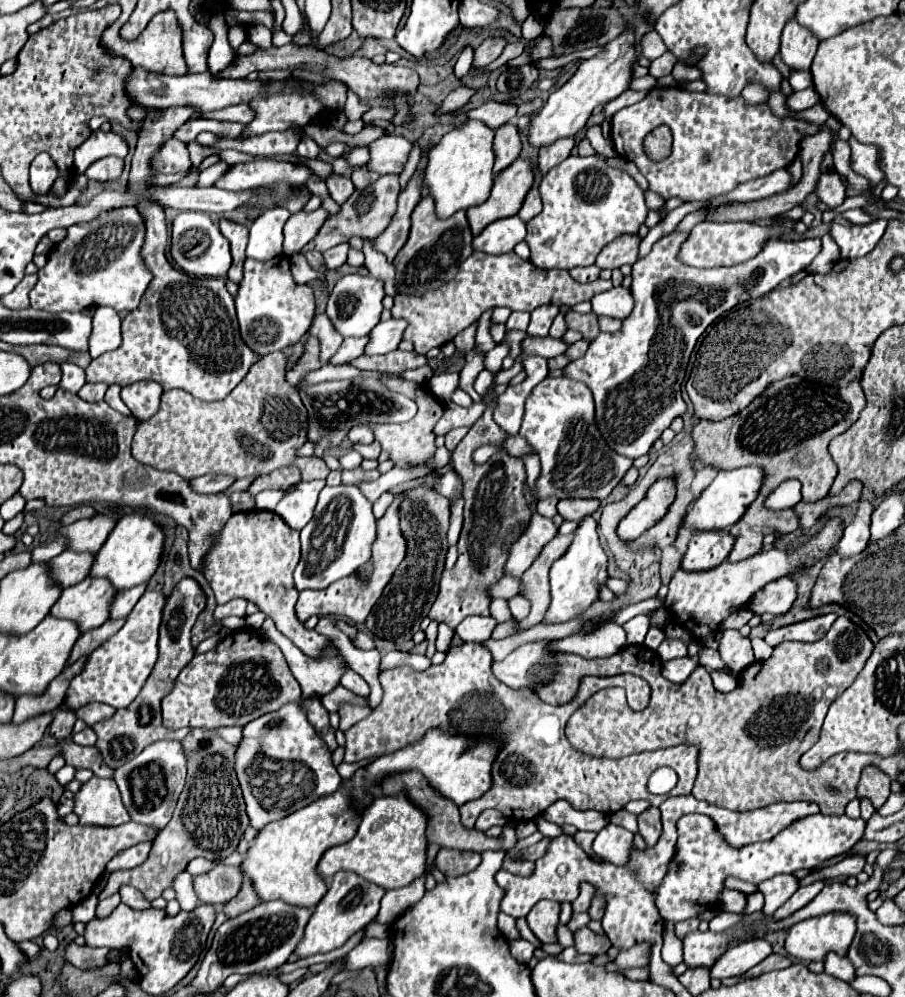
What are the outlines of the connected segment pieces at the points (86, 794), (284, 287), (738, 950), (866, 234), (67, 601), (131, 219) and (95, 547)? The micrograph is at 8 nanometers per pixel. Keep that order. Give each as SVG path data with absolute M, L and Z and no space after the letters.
M91 777L81 791L75 793L73 813L79 817L79 825L115 827L131 821L113 779Z
M277 255L271 261L245 261L235 307L243 341L255 353L267 355L297 343L309 331L315 315L315 297L309 285L297 285L293 281L291 259L287 255Z
M753 939L731 947L711 969L711 977L727 979L747 973L751 967L761 963L767 955L771 955L771 945L765 939Z
M882 218L864 225L831 223L829 235L838 242L842 259L853 260L867 255L879 243L887 224Z
M87 577L77 585L65 587L59 601L53 605L51 615L77 621L81 633L95 629L109 619L115 587L107 579Z
M137 207L103 213L99 221L87 225L73 225L67 229L67 237L49 251L47 265L39 269L39 281L29 293L31 307L51 313L83 311L99 305L109 305L117 313L137 309L153 277L141 257L143 243L145 219Z
M101 513L91 519L83 519L59 529L59 535L69 539L69 549L75 551L91 551L97 553L107 541L109 533L117 525L119 517L113 513Z

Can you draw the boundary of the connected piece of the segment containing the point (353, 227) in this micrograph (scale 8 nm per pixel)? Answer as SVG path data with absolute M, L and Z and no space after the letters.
M383 175L375 183L371 183L367 189L353 191L353 195L341 205L341 211L327 217L327 221L319 229L317 237L313 241L309 241L309 245L306 245L301 253L314 249L323 253L339 243L349 243L351 237L375 239L387 227L389 217L393 217L393 213L397 209L397 197L399 197L399 177L395 177L395 175Z

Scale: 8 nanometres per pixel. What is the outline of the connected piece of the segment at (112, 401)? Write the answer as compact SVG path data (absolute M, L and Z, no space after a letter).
M117 384L110 385L105 393L104 400L123 415L131 416L131 412L120 397L121 387Z

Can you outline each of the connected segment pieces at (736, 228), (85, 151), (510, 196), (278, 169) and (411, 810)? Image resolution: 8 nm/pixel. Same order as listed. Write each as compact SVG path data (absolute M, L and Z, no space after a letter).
M783 221L783 227L777 229L767 229L767 227L757 227L757 225L749 225L749 223L709 223L709 225L697 225L693 227L689 239L683 243L679 259L685 265L693 265L693 267L723 267L723 265L735 265L741 261L747 261L751 257L755 257L759 253L759 249L763 247L763 243L769 237L781 237L785 233L791 231L793 221Z
M93 131L77 149L75 149L75 171L77 173L85 173L87 167L107 155L117 155L117 157L125 157L129 151L127 139L115 131Z
M517 159L513 165L509 165L509 169L497 175L489 199L467 209L467 219L473 235L479 235L489 223L497 219L517 215L525 201L525 195L533 187L533 181L533 167L525 159Z
M257 157L247 163L231 165L229 171L213 183L213 187L225 191L245 191L245 189L255 189L257 185L268 185L279 181L287 181L291 185L305 185L311 173L313 171L303 165L297 167L291 163L279 163Z
M391 795L377 797L365 809L357 835L343 843L325 851L321 857L317 871L325 881L329 881L337 871L353 871L367 881L383 887L383 889L399 889L413 883L417 877L425 873L427 867L427 813L417 809L407 795Z

